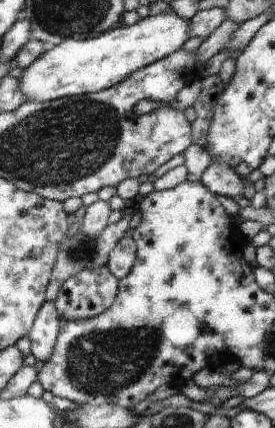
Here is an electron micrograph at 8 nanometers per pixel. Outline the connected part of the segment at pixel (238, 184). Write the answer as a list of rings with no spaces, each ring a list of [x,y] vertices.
[[[213,163],[205,170],[201,181],[206,183],[216,195],[231,197],[234,200],[244,196],[244,180],[225,163]]]

